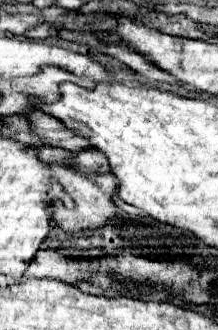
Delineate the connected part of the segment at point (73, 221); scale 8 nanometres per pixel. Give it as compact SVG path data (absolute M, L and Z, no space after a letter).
M49 164L51 172L53 172L53 178L65 188L65 192L75 200L75 208L65 208L61 206L61 202L53 202L51 204L51 212L55 216L55 222L59 224L59 228L67 234L67 236L75 236L87 228L95 230L95 228L101 228L105 226L107 222L111 222L115 216L117 216L117 206L113 204L113 196L117 194L115 186L119 186L119 182L115 182L115 176L113 174L91 174L91 176L85 176L77 170L71 170L71 168L63 168L63 166L57 166L57 164Z

